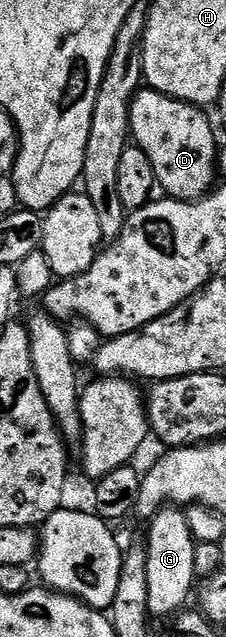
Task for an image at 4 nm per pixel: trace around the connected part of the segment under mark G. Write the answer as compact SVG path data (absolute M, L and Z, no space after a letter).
M162 509L148 520L149 536L143 540L147 553L147 601L150 616L176 616L177 612L190 602L195 591L195 580L198 578L195 569L195 549L191 529L188 527L186 512L181 509Z

